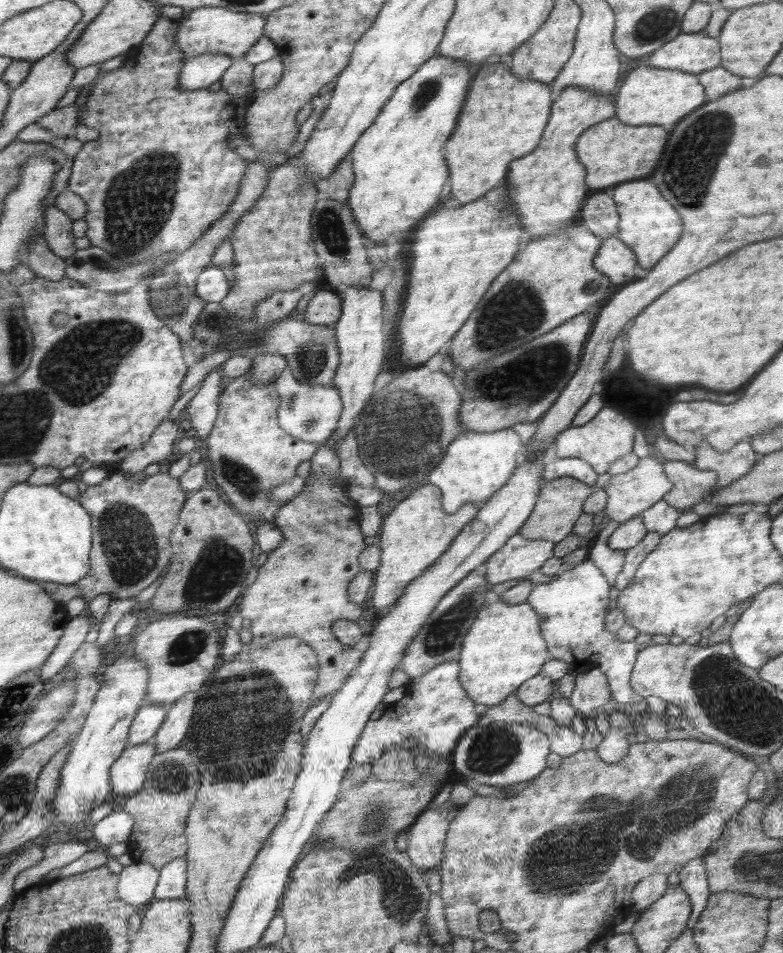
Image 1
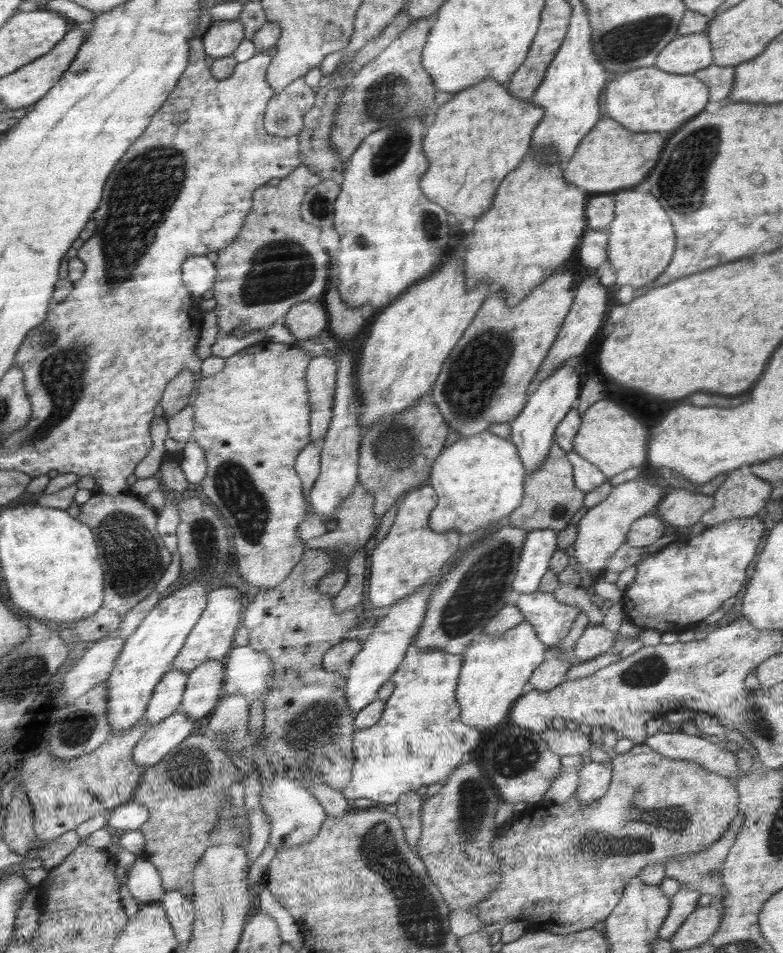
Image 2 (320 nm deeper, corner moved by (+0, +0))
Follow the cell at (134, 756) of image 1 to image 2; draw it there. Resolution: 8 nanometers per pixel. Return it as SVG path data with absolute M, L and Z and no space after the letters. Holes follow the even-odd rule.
M178 708L145 731L133 750L133 761L144 769L158 764L172 748L190 736L195 720Z

